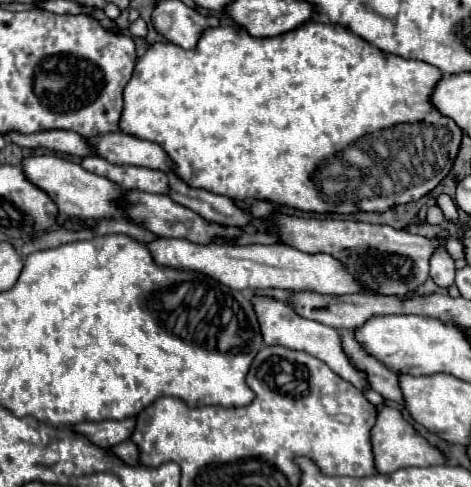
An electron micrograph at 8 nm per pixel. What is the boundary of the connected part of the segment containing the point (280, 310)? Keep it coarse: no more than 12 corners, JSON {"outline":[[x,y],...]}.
{"outline":[[252,295],[262,339],[306,351],[360,391],[336,329],[284,301]]}

